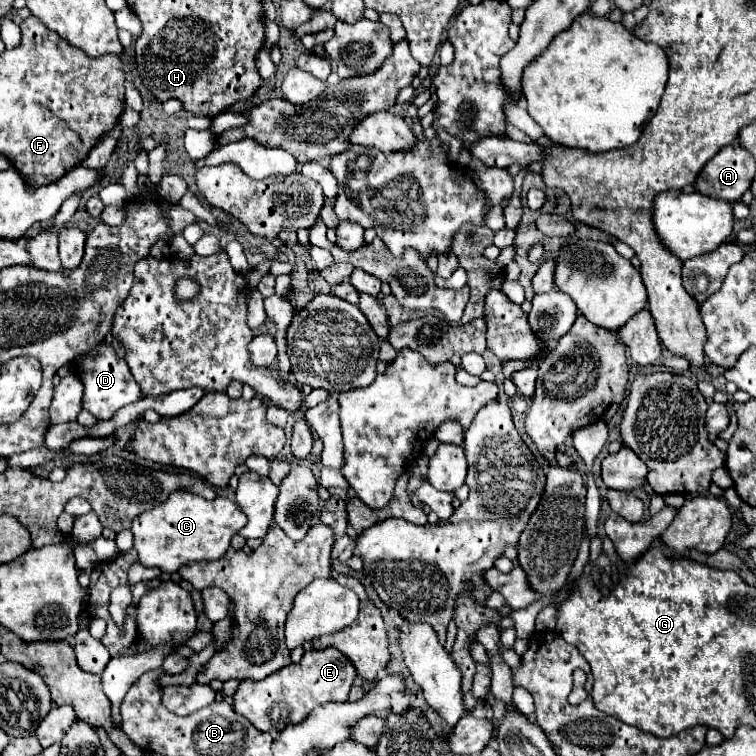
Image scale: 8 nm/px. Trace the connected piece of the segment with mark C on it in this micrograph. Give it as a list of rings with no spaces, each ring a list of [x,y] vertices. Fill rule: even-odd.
[[[175,492],[167,502],[139,514],[131,526],[135,550],[143,566],[157,566],[163,572],[177,572],[189,562],[219,560],[231,546],[231,538],[247,524],[247,516],[239,506],[223,496],[215,500],[199,498],[191,492]]]

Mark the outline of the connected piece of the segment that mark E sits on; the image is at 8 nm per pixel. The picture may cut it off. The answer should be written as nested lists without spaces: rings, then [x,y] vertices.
[[[335,648],[307,650],[299,664],[289,664],[283,670],[277,670],[275,674],[269,674],[267,678],[259,680],[259,682],[241,682],[239,690],[233,696],[233,708],[235,708],[237,714],[245,716],[257,730],[261,730],[261,732],[281,732],[287,724],[303,722],[313,712],[313,708],[317,708],[321,704],[347,702],[349,688],[351,688],[355,676],[357,676],[355,666],[339,650],[335,650]]]

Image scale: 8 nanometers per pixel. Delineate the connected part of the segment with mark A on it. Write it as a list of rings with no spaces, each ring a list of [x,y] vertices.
[[[731,144],[707,162],[695,180],[695,188],[711,198],[735,202],[751,188],[753,176],[755,160],[751,158],[751,152]]]

